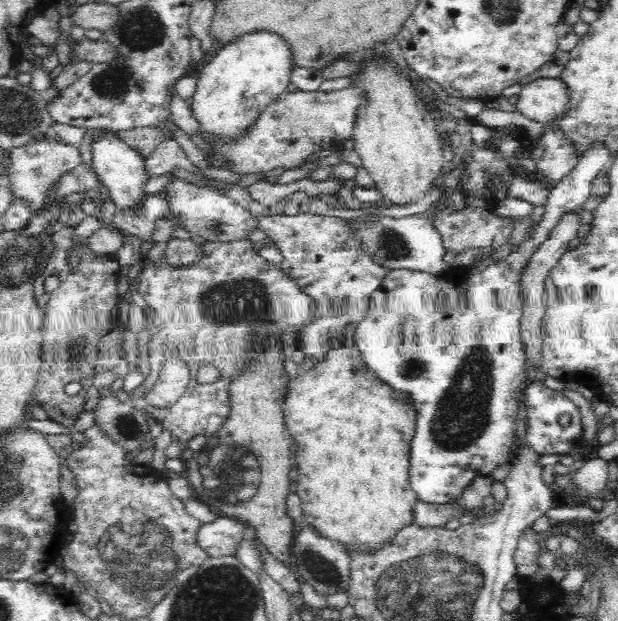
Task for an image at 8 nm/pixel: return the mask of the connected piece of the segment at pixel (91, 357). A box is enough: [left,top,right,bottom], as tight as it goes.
[31,226,124,428]

